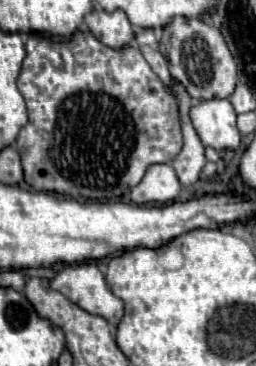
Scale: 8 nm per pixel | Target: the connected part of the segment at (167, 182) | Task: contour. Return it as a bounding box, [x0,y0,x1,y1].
[130,164,180,204]

